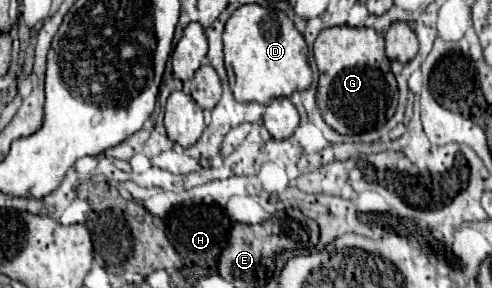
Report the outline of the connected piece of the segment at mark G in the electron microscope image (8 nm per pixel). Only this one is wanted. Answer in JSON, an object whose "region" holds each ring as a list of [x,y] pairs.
{"region":[[[330,27],[314,41],[320,71],[316,103],[324,121],[338,133],[362,133],[382,127],[396,111],[398,87],[384,53],[384,37],[368,27]]]}

